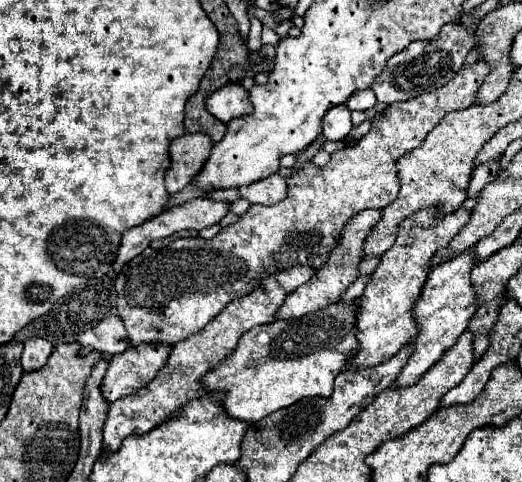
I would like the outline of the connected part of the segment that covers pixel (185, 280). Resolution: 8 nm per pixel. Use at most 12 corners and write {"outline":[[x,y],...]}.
{"outline":[[477,61],[387,107],[323,169],[287,177],[211,241],[115,277],[131,345],[179,343],[263,277],[321,269],[397,161],[473,105]]}

